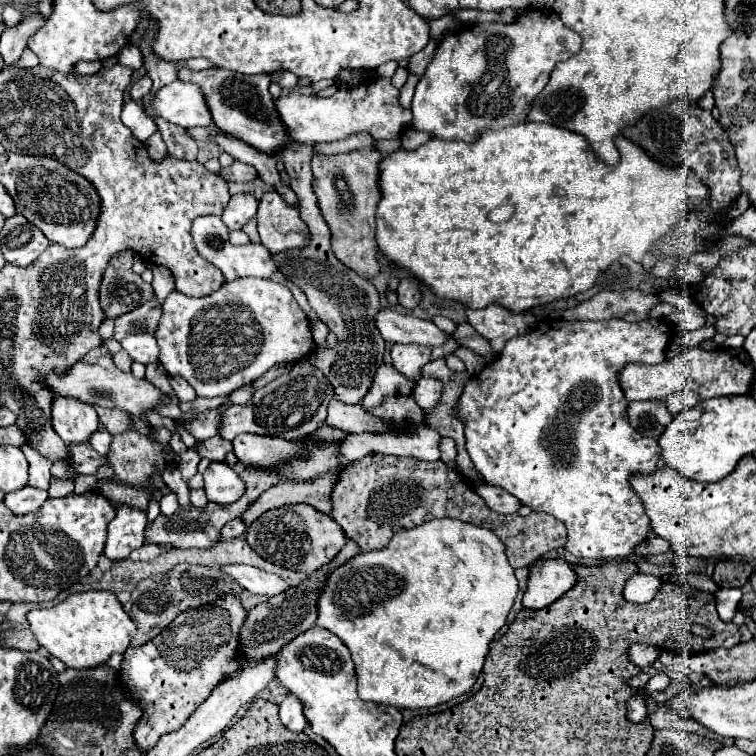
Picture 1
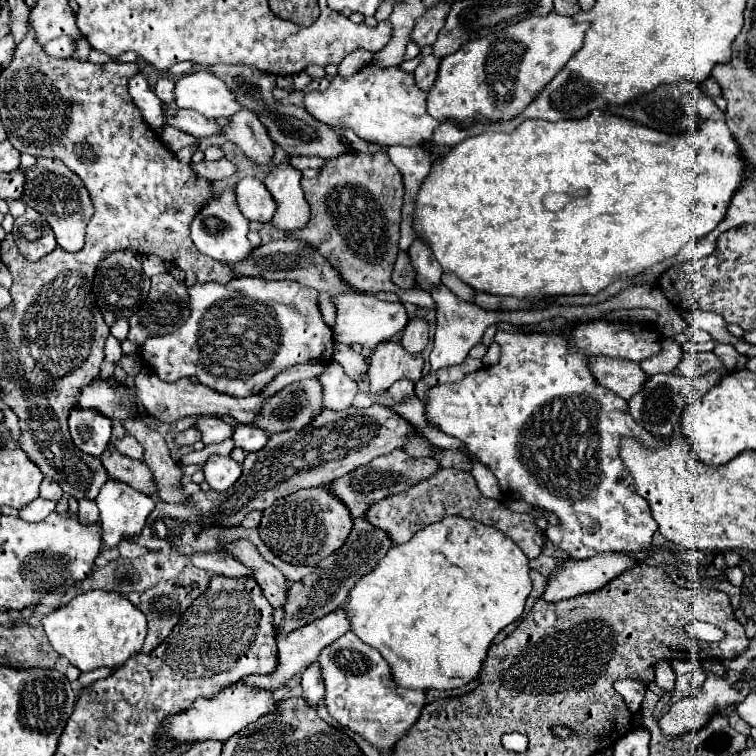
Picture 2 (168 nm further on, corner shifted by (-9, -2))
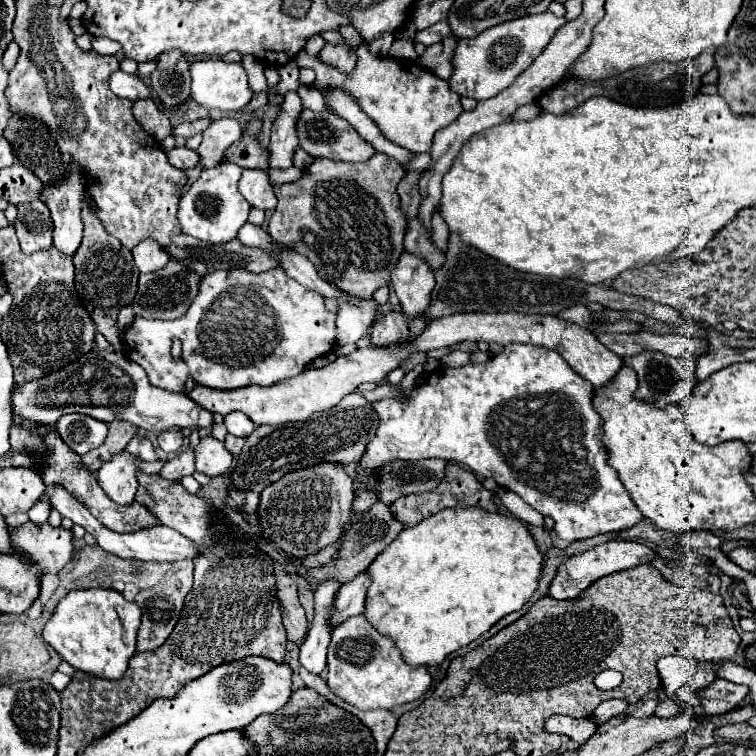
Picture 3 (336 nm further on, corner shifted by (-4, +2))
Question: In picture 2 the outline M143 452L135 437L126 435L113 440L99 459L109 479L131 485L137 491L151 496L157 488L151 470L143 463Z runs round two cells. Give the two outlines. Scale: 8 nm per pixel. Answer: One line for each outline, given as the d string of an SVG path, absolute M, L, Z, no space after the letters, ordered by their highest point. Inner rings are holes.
M126 435L126 437L121 437L120 439L115 439L111 442L113 449L118 451L119 454L127 455L127 457L132 457L132 459L142 460L143 457L143 447L139 445L135 437Z
M111 445L100 455L99 459L103 464L104 471L107 471L109 479L131 485L137 491L149 496L157 491L154 476L143 460L119 454Z

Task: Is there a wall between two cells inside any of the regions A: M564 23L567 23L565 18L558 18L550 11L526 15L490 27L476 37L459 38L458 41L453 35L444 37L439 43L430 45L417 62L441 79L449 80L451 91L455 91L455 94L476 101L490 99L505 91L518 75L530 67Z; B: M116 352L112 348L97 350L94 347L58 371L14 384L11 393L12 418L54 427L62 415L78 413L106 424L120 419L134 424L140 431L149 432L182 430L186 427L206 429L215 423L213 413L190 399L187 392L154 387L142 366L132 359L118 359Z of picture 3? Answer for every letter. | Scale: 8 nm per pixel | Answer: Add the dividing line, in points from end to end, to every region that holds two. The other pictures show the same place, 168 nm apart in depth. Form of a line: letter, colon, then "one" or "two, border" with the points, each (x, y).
A: two, border (457, 41), (451, 59), (452, 71), (449, 79)
B: one

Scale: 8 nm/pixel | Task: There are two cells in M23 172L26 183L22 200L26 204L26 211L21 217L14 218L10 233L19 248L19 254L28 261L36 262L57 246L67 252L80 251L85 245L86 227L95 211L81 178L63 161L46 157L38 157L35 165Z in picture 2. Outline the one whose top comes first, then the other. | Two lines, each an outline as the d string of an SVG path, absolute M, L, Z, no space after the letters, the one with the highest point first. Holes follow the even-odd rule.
M38 157L35 165L23 172L26 183L22 200L26 206L35 209L46 219L59 247L67 252L80 251L85 245L86 227L95 211L89 191L81 178L63 161L46 157Z
M29 206L21 217L14 218L10 235L19 248L19 254L31 262L39 261L58 246L49 223Z

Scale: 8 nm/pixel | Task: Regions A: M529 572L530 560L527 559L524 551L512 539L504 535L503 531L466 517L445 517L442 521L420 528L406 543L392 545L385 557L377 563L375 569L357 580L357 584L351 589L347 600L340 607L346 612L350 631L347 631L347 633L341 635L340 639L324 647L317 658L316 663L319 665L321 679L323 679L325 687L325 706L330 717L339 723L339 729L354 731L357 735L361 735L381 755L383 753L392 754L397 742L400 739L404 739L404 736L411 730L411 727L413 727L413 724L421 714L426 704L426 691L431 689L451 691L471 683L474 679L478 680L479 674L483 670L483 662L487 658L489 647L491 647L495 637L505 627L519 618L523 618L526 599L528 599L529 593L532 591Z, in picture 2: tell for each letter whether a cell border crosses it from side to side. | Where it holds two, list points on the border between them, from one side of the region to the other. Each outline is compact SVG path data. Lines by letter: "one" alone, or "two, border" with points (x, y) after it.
A: two, border (350, 630), (381, 655), (388, 664), (392, 681), (397, 686), (425, 692)

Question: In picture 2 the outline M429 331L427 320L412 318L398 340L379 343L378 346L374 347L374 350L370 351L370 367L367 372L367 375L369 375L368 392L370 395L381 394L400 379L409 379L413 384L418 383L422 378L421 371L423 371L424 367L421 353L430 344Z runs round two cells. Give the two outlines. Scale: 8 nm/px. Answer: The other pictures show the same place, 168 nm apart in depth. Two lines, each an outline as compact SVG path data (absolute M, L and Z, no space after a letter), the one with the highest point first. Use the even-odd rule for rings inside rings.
M412 318L404 328L398 340L407 353L418 355L423 353L429 342L428 321L423 318Z
M399 340L379 343L370 351L368 392L370 395L381 394L395 381L409 379L418 383L422 378L424 360L421 354L411 355L400 345Z

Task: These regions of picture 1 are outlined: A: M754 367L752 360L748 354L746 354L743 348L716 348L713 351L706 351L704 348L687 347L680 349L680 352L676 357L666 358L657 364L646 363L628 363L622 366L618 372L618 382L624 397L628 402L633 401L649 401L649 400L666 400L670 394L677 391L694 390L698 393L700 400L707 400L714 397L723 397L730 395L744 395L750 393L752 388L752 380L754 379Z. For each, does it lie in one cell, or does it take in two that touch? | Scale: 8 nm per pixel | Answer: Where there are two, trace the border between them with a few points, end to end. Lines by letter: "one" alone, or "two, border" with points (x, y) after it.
A: one

